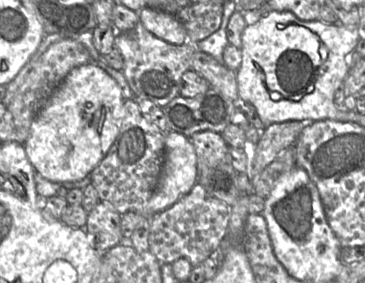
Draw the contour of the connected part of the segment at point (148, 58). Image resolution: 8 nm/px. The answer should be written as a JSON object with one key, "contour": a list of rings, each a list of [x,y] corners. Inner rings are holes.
{"contour":[[[140,21],[128,31],[116,32],[114,46],[123,57],[122,72],[135,97],[149,99],[161,108],[180,95],[180,78],[190,69],[193,54],[200,51],[192,42],[182,45],[167,43],[146,30]]]}

